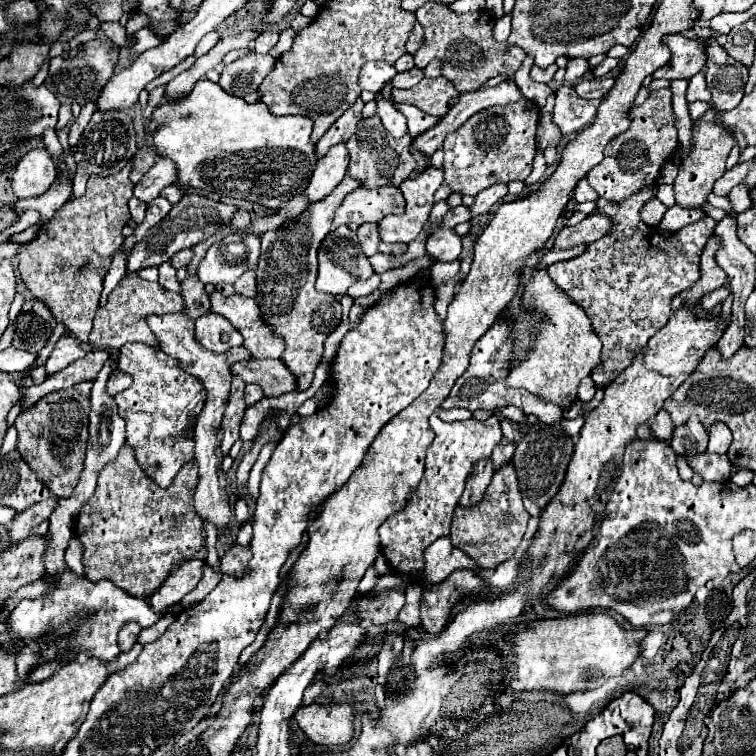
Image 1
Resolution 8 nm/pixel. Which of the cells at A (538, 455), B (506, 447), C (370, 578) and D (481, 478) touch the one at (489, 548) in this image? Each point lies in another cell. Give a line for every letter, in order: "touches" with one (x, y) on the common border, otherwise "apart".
A: touches (520, 489)
B: touches (503, 462)
C: apart
D: touches (482, 495)

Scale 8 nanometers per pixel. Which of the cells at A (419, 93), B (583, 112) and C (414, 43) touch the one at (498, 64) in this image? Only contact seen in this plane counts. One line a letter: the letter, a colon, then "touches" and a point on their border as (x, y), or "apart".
A: touches (450, 82)
B: apart
C: touches (424, 37)

